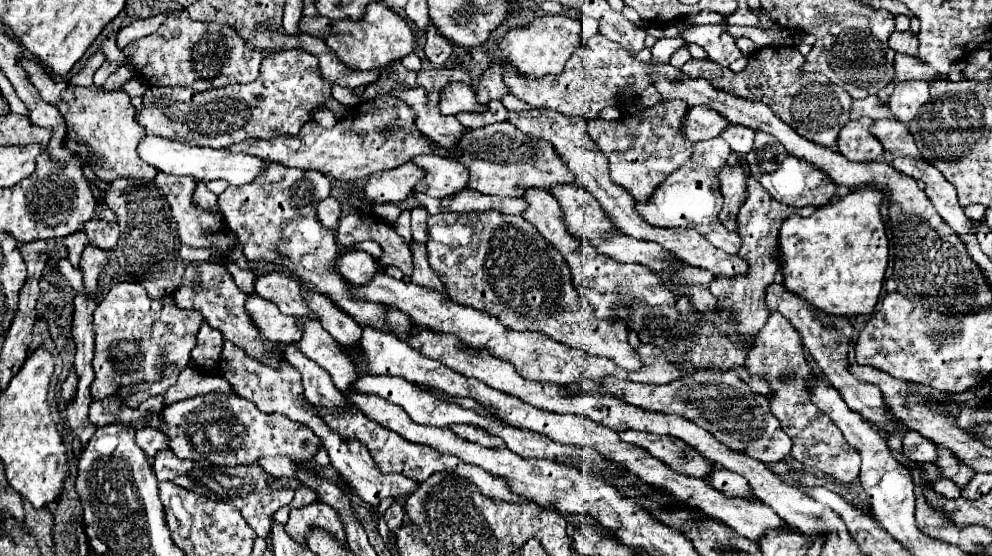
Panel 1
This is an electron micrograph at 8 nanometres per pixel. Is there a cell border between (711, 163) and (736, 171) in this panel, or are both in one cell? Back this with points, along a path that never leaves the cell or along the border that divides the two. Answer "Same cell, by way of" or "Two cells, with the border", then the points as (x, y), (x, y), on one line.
Two cells, with the border (727, 163), (723, 165), (719, 175), (720, 190), (723, 196), (723, 206), (719, 213), (719, 219), (728, 232), (739, 233)

